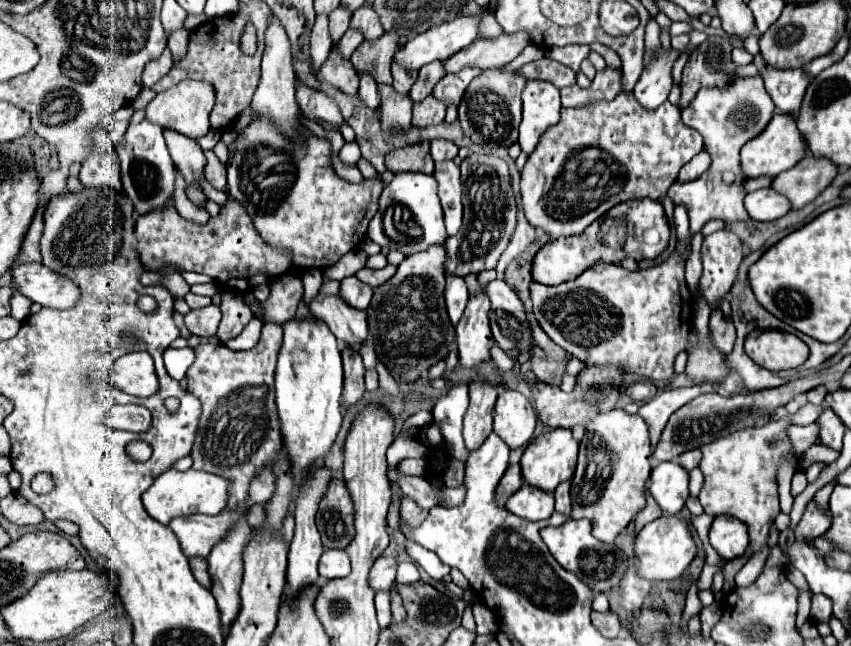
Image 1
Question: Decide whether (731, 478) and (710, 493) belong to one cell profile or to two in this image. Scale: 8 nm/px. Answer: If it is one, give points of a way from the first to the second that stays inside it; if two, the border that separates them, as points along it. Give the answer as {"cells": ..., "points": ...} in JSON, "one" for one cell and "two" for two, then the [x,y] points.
{"cells":"one","points":[[722,490]]}

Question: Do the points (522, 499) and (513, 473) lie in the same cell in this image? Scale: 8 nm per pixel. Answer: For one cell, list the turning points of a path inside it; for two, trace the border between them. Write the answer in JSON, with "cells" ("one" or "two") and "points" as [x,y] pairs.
{"cells":"two","points":[[504,508],[505,504],[507,503],[507,500],[513,494],[515,494],[517,490],[520,490],[521,486],[523,486],[524,483]]}

